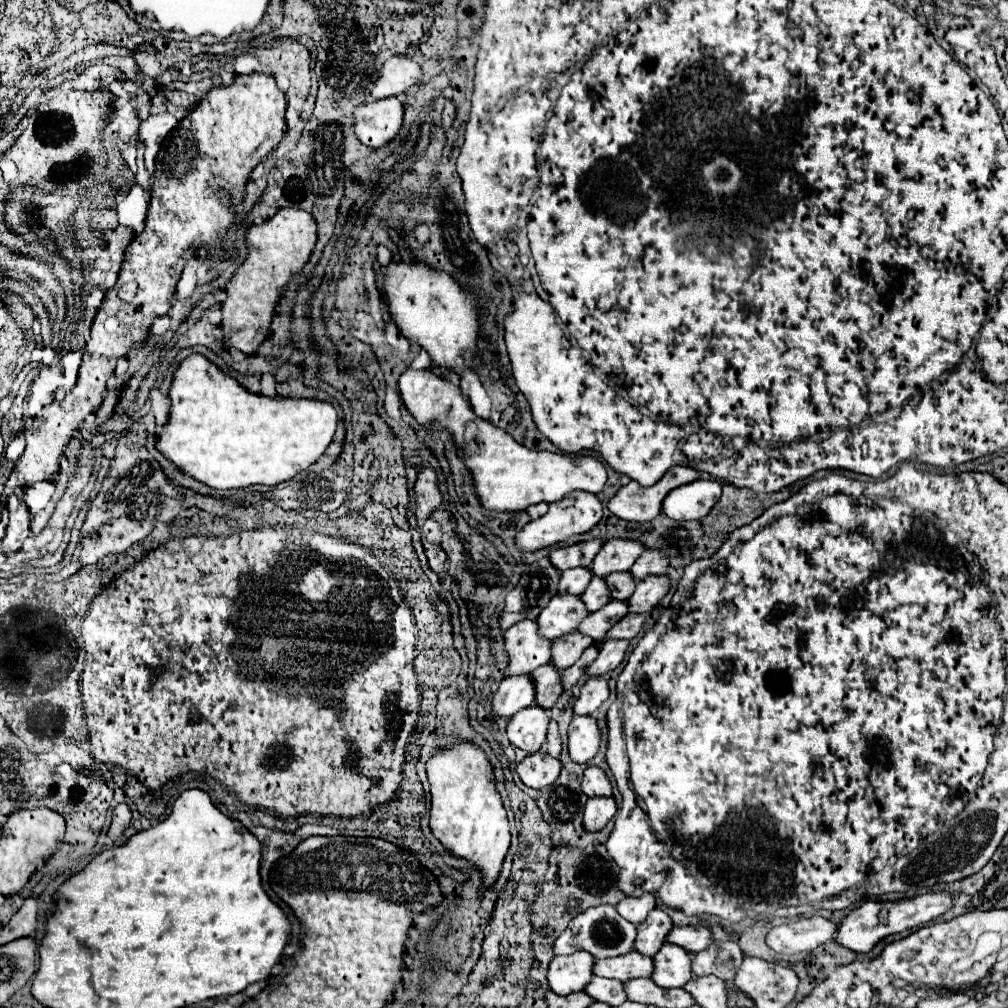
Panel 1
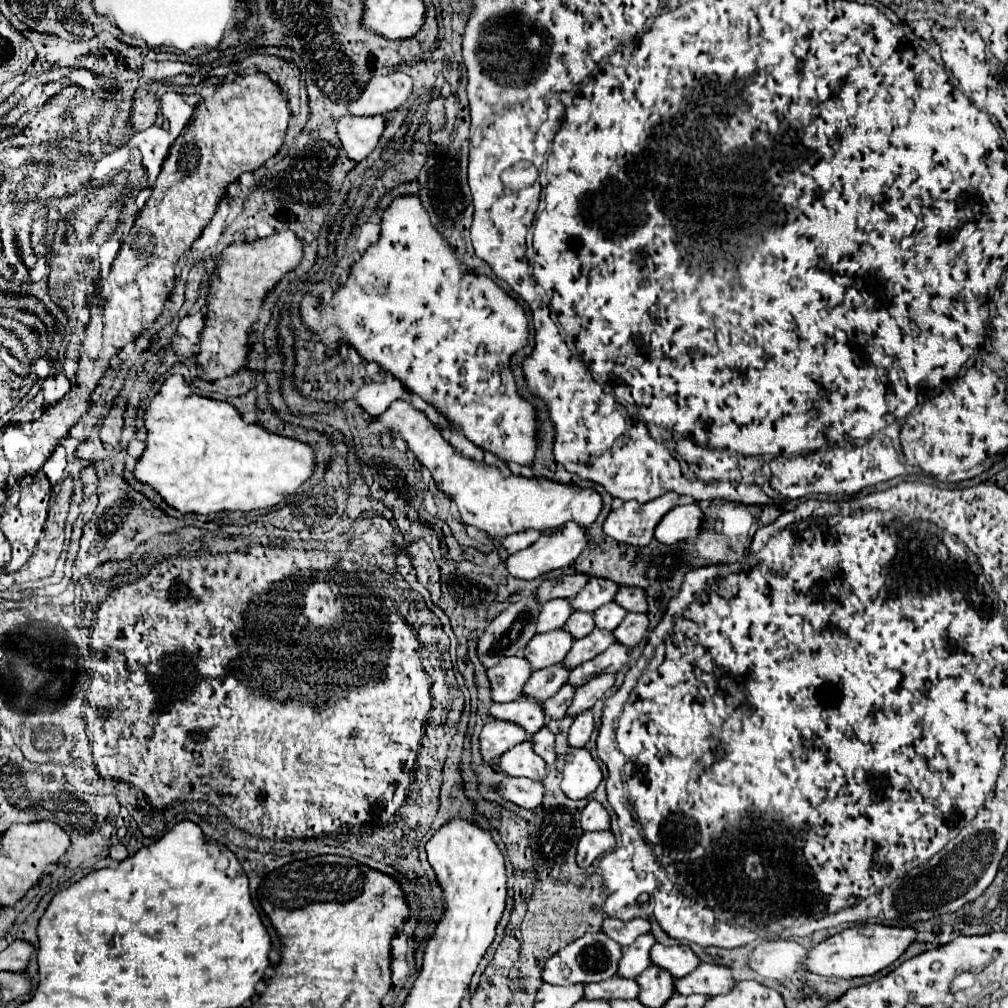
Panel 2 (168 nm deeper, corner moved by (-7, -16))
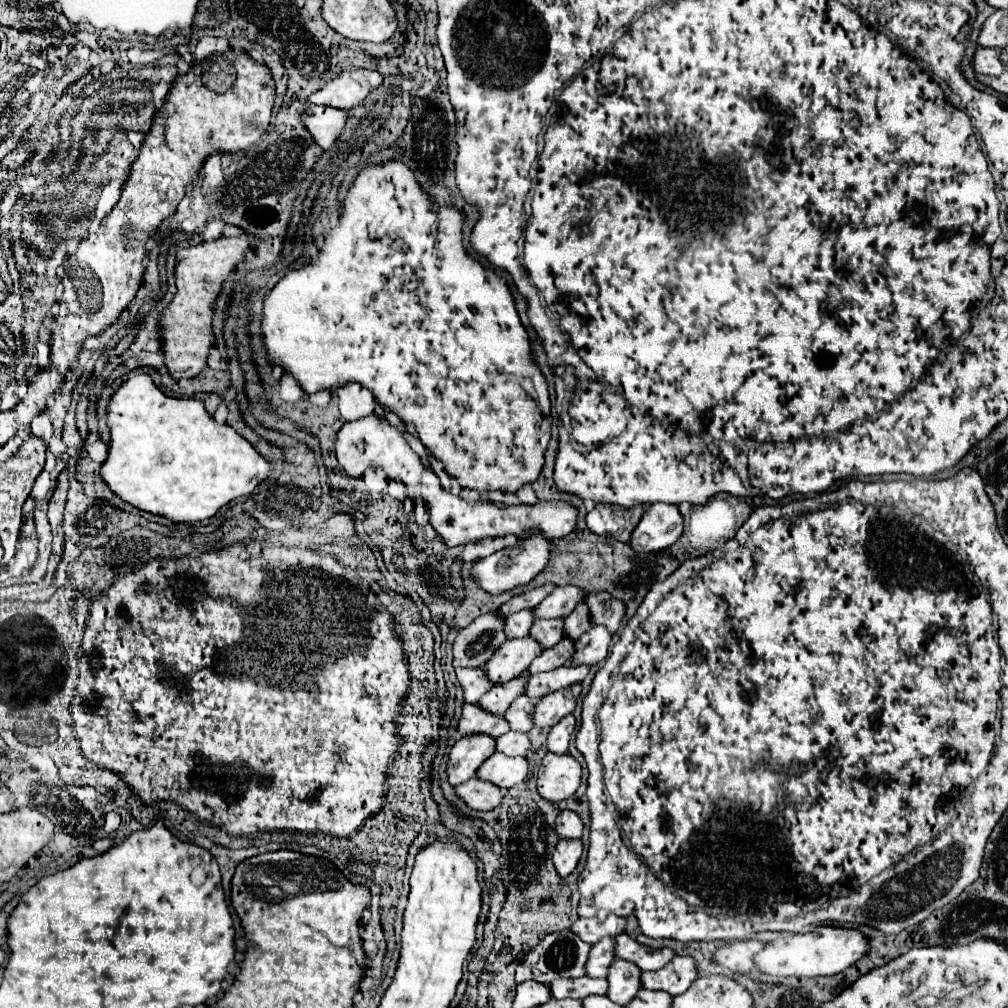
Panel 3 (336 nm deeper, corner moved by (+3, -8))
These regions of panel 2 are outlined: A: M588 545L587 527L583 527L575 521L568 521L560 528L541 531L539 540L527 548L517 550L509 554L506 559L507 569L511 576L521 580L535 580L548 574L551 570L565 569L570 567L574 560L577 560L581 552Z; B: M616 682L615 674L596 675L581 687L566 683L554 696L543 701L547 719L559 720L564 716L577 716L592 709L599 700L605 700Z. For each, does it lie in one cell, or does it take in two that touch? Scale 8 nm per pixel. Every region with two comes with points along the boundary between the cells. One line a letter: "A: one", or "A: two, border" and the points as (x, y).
A: one
B: two, border (576, 688), (566, 708), (566, 715)

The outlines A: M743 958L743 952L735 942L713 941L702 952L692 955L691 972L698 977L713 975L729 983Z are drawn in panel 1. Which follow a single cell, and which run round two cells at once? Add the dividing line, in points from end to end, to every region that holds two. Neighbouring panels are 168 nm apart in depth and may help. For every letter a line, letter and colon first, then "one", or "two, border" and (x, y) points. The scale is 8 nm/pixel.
A: one

